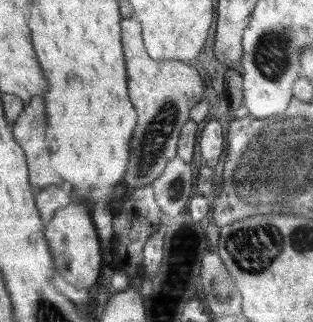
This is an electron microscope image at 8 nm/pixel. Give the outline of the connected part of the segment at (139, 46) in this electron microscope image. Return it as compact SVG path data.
M135 17L122 19L122 41L126 54L128 78L131 80L131 100L135 102L135 108L139 114L139 126L135 130L133 146L131 146L131 158L128 164L127 174L123 180L127 187L145 187L155 182L163 174L170 160L178 158L179 136L181 128L191 121L190 112L205 95L205 84L199 71L181 60L161 60L151 58L146 49L142 33L142 23Z

